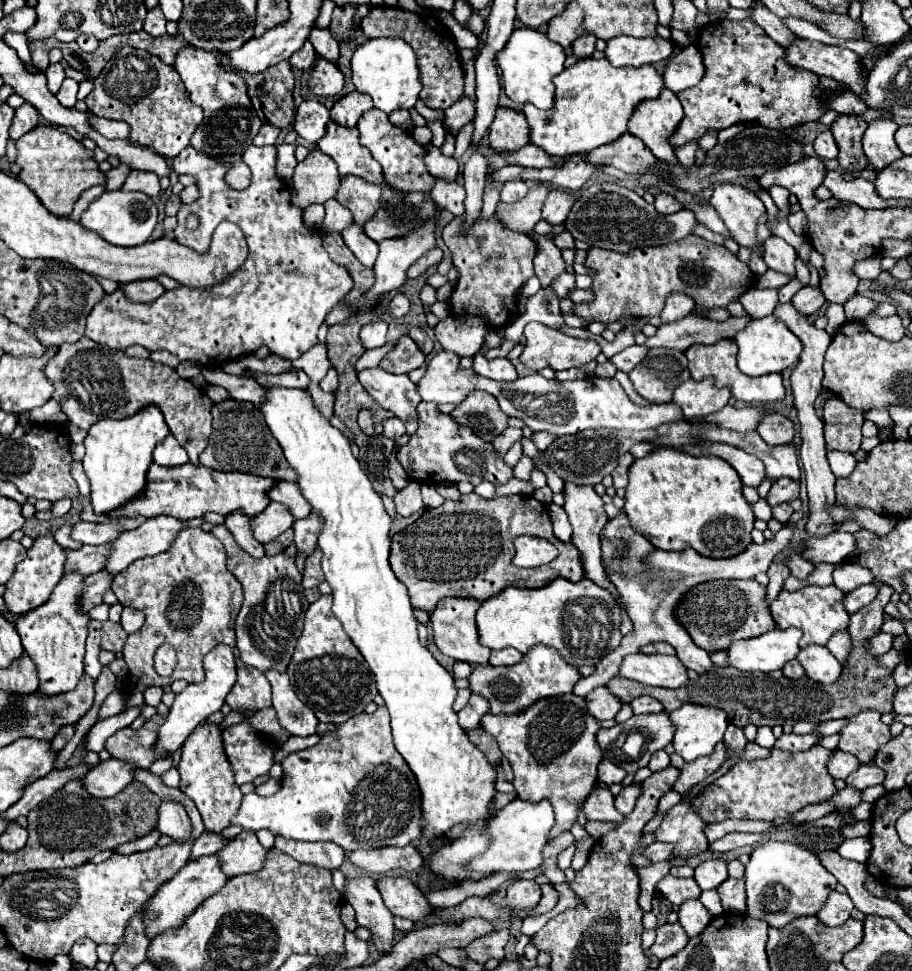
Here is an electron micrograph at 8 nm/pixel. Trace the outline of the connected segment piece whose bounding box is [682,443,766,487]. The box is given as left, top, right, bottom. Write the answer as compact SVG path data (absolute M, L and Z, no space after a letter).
M704 443L704 445L682 447L682 451L690 453L690 455L696 455L696 453L698 455L716 455L716 457L728 461L736 469L736 473L740 475L742 483L748 487L758 487L766 479L766 471L764 471L762 461L750 453L744 453L738 447L732 447L726 443Z

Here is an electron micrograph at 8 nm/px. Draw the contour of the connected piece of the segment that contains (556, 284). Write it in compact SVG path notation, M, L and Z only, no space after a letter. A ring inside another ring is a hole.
M562 273L562 277L556 277L554 281L552 281L552 289L558 293L558 297L560 299L564 299L564 297L568 297L568 293L572 291L572 289L576 289L576 285L574 285L574 273Z

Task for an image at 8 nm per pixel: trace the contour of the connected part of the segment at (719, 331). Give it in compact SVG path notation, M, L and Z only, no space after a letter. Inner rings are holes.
M690 313L674 323L660 325L656 335L648 337L646 345L684 351L686 347L690 347L694 343L716 343L724 337L732 339L750 321L752 321L752 317L748 317L748 315L746 317L730 317L726 321L712 321L712 319L704 319L704 317Z

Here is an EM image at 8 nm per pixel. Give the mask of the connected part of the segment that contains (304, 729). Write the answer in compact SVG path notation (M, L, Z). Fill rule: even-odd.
M268 669L266 673L268 683L272 685L272 707L278 713L278 721L290 735L308 737L316 733L318 719L310 707L306 707L294 693L286 671Z

